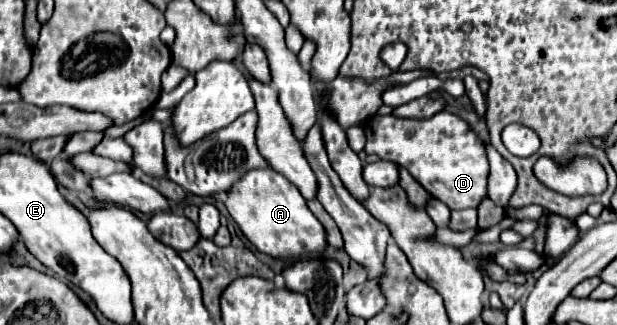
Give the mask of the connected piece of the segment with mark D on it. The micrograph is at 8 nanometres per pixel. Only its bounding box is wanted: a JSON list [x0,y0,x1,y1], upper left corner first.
[364,110,487,210]

